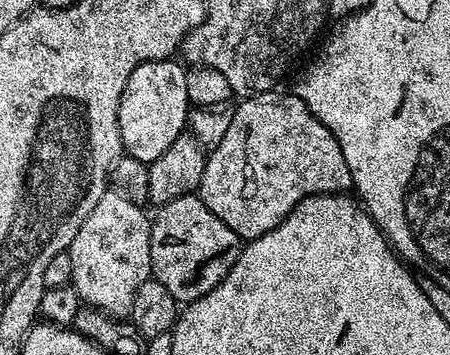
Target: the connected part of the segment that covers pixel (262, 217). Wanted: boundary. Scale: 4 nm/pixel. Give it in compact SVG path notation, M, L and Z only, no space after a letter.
M274 89L258 95L242 98L233 108L231 126L223 141L208 152L203 181L199 194L203 205L240 237L242 241L263 237L271 229L275 229L287 213L299 202L312 195L336 195L345 193L353 186L351 169L347 169L347 161L343 158L343 149L339 149L339 141L307 109L307 105L296 93Z

